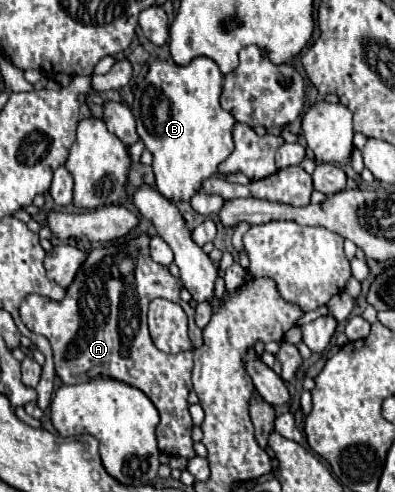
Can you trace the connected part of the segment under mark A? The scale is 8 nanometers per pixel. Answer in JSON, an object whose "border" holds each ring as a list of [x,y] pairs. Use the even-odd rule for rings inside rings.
{"border":[[[137,237],[119,245],[93,249],[77,271],[63,301],[29,295],[23,299],[19,311],[27,329],[49,339],[55,355],[55,371],[65,385],[109,377],[141,389],[161,415],[161,423],[157,425],[159,451],[171,457],[179,455],[191,459],[195,451],[187,395],[193,387],[193,351],[203,345],[203,341],[201,329],[193,321],[195,309],[179,297],[181,289],[181,279],[173,277],[165,265],[151,259],[149,237]],[[157,297],[181,305],[189,317],[189,339],[193,347],[183,351],[183,361],[171,353],[159,351],[149,337],[147,307]]]}

